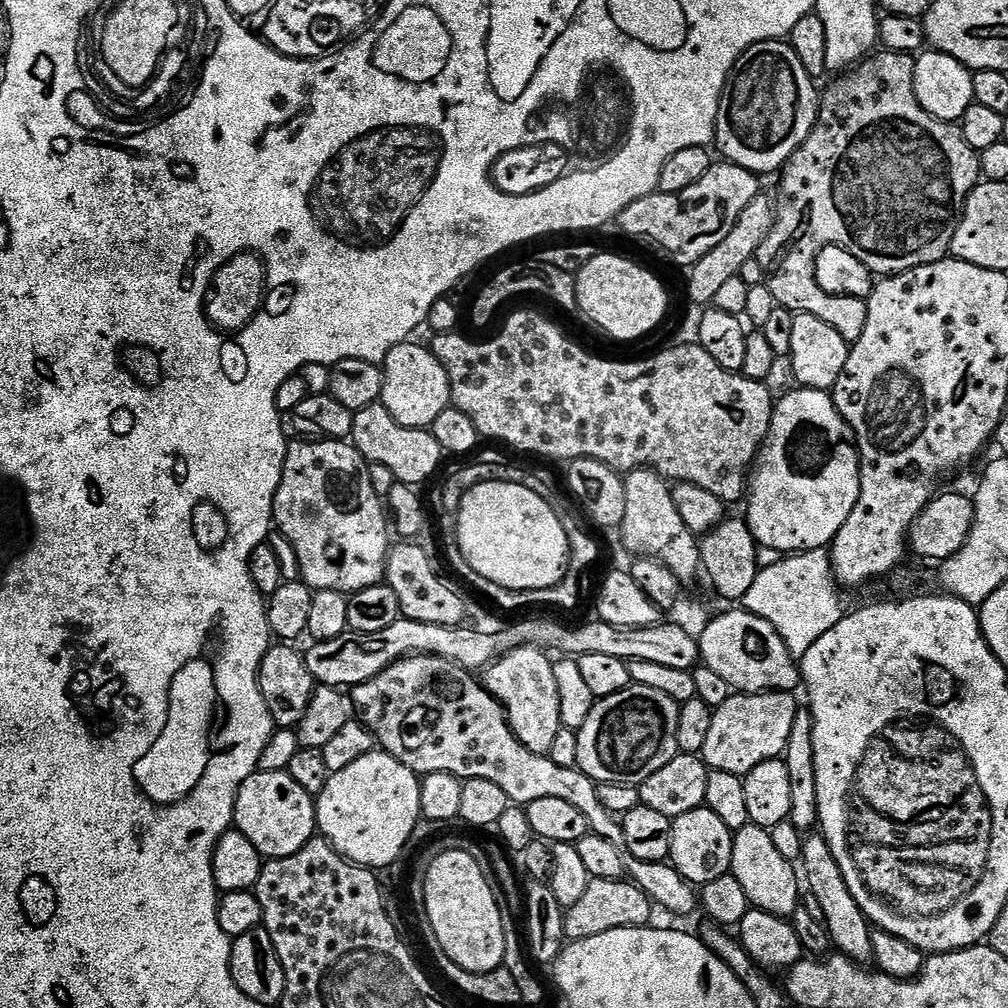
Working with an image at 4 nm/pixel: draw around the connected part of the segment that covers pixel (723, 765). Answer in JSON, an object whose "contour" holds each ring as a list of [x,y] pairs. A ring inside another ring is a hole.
{"contour":[[[757,692],[734,694],[722,707],[715,709],[710,722],[710,734],[702,759],[709,769],[729,772],[741,778],[754,766],[783,757],[786,742],[790,738],[790,726],[798,711],[797,697],[790,692]]]}

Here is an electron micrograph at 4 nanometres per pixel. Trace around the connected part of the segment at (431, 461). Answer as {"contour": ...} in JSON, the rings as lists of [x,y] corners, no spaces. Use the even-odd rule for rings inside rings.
{"contour":[[[379,402],[354,413],[354,430],[350,443],[363,454],[369,464],[387,466],[399,483],[413,486],[426,483],[439,470],[440,459],[445,459],[446,456],[432,431],[402,426],[392,417],[390,410],[386,410],[386,406]]]}

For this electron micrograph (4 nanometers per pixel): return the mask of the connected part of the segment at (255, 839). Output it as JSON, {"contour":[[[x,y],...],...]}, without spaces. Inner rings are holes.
{"contour":[[[257,770],[252,772],[250,778],[246,778],[246,782],[242,782],[242,786],[238,790],[232,818],[235,831],[246,834],[246,838],[250,838],[254,850],[258,850],[261,857],[268,860],[286,858],[290,854],[302,850],[302,846],[306,846],[306,842],[313,840],[318,832],[316,801],[302,786],[298,786],[287,770],[282,772],[261,772]]]}

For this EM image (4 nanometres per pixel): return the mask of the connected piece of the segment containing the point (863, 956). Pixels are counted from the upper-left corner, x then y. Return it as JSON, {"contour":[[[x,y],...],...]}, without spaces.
{"contour":[[[819,834],[804,836],[804,849],[800,855],[802,868],[802,880],[807,891],[814,898],[818,898],[820,916],[824,921],[824,927],[828,930],[828,938],[831,947],[839,955],[848,956],[857,962],[872,960],[872,933],[867,918],[862,914],[858,902],[854,902],[854,896],[846,886],[846,880],[842,878],[842,870],[838,870],[838,864],[834,862],[834,856],[830,854],[830,846],[826,846],[824,837]]]}

